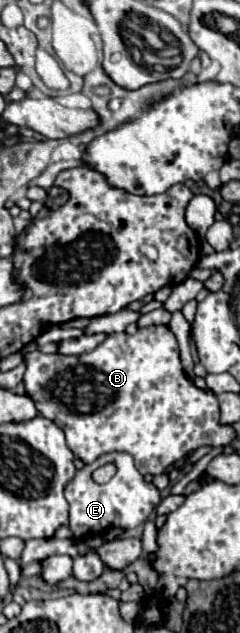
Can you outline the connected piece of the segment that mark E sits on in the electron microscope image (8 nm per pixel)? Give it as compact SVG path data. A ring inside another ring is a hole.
M107 453L99 457L99 461L85 465L77 471L75 479L65 487L65 499L69 501L69 527L75 533L75 537L85 537L91 533L105 533L113 527L121 529L133 529L141 523L145 523L153 509L159 505L161 495L159 489L153 483L147 483L143 475L135 469L135 463L131 461L131 455L127 453ZM107 463L113 463L117 467L113 479L105 485L99 485L91 479L91 473Z

